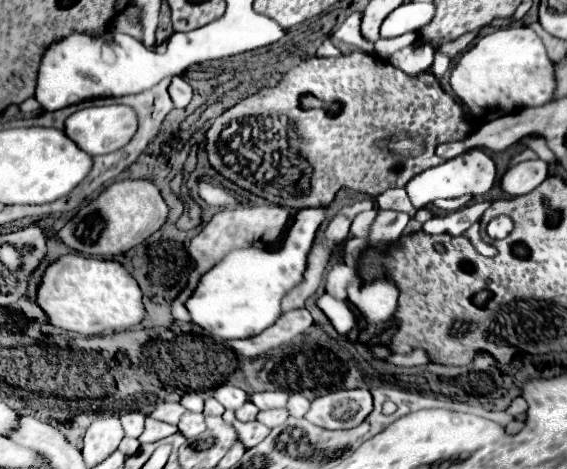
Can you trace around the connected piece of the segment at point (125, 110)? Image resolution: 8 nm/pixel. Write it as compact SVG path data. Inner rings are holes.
M92 106L92 108L84 108L74 112L68 120L66 120L66 130L64 130L84 152L98 156L98 154L110 154L116 152L120 148L124 148L132 138L134 132L138 132L138 114L134 112L134 108L128 106Z

